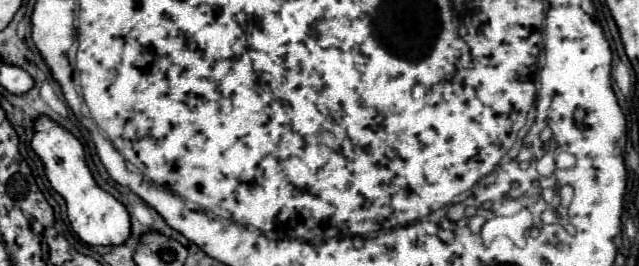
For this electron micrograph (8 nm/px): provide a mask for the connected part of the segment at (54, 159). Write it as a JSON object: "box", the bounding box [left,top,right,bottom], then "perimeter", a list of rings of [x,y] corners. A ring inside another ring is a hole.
{"box":[32,116,130,246],"perimeter":[[[42,116],[34,124],[32,150],[44,162],[52,188],[66,200],[68,220],[82,242],[90,246],[110,246],[122,244],[130,236],[130,216],[126,208],[94,182],[84,160],[84,148],[70,132],[52,122],[48,116]]]}

